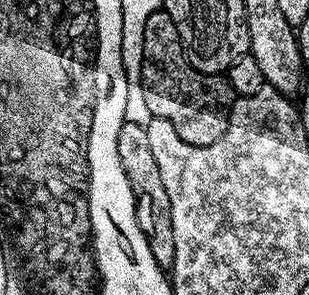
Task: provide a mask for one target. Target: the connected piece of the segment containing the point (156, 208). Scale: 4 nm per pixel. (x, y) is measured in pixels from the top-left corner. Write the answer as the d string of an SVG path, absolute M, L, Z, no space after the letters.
M125 121L118 131L118 159L122 159L122 171L130 179L130 187L136 200L136 218L146 243L150 243L150 252L162 267L171 267L174 263L174 223L170 215L170 195L162 184L162 174L158 172L158 162L154 160L154 151L150 148L150 139L146 136L145 126Z

